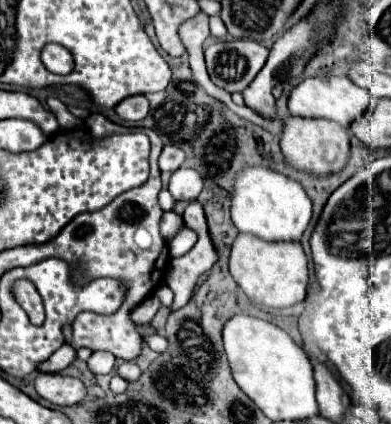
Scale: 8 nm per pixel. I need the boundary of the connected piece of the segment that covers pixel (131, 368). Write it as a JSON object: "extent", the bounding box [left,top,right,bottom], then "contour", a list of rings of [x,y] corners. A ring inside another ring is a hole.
{"extent":[117,362,141,382],"contour":[[[123,362],[123,364],[117,368],[117,374],[119,374],[121,378],[125,378],[127,382],[137,382],[139,376],[141,376],[141,370],[139,370],[139,366],[133,364],[133,362]]]}

